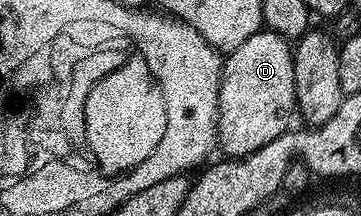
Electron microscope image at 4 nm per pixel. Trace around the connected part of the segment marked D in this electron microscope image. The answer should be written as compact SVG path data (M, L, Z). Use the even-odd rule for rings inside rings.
M261 28L223 59L216 137L219 149L224 149L229 159L245 158L250 152L258 152L262 144L278 140L278 136L290 129L291 122L288 121L292 114L294 118L296 110L292 51L289 39L273 30Z

